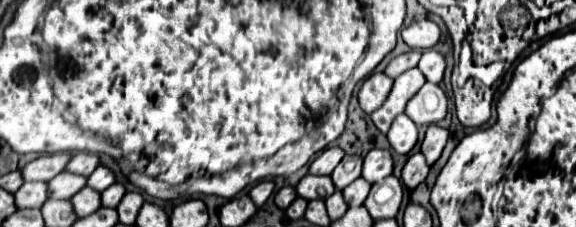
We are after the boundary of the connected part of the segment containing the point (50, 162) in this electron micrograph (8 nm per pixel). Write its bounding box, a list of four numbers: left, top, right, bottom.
[20,154,72,182]

